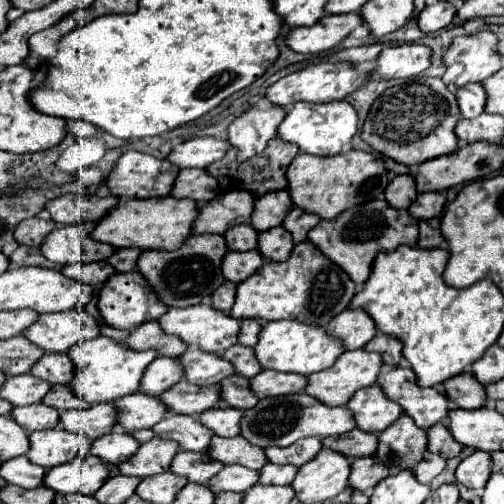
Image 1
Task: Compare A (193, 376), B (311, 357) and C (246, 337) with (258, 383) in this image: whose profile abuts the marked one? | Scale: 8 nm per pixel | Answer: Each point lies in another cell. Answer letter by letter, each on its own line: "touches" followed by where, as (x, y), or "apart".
A: apart
B: touches (286, 372)
C: apart

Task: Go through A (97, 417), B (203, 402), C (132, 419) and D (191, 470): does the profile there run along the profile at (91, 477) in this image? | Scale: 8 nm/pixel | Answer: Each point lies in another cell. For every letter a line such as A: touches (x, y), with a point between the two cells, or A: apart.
A: apart
B: apart
C: apart
D: apart

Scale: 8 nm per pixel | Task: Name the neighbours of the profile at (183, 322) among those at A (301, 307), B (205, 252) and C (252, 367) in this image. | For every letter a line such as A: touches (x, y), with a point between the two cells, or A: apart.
A: touches (234, 316)
B: touches (179, 306)
C: touches (228, 348)

